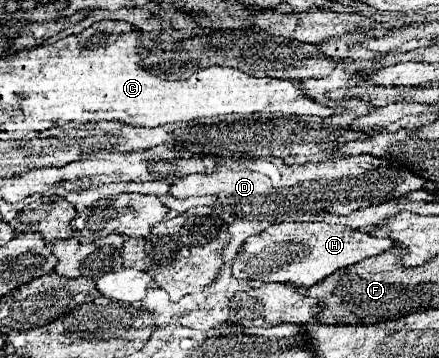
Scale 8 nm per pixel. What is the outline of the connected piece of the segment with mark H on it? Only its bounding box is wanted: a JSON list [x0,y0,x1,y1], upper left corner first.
[241,223,395,287]

